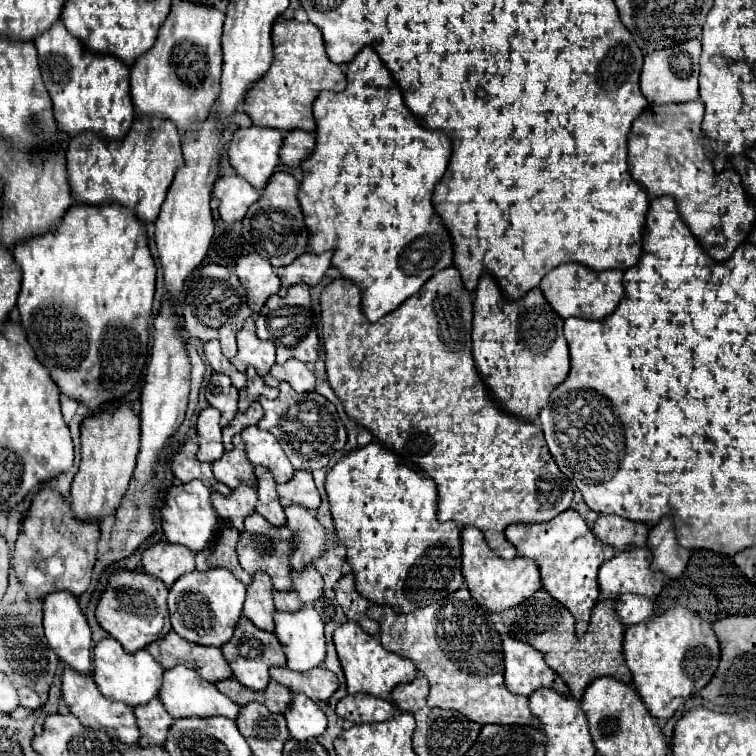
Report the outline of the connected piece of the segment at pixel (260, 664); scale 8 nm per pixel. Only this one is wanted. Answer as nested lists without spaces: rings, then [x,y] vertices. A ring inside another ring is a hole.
[[[241,617],[233,637],[221,647],[223,649],[223,657],[227,659],[227,663],[231,665],[231,671],[235,675],[235,679],[239,683],[243,683],[245,687],[253,689],[253,691],[263,691],[269,683],[269,667],[277,667],[277,665],[285,665],[285,653],[277,641],[277,637],[269,631],[257,629],[247,617]]]

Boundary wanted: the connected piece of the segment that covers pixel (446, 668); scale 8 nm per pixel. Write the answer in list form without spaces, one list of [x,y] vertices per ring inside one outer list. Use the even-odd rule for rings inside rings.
[[[465,587],[447,595],[447,599],[441,599],[439,603],[433,603],[429,607],[417,609],[407,615],[395,613],[387,605],[371,605],[367,609],[367,617],[379,623],[381,645],[391,653],[411,659],[415,663],[417,671],[425,675],[425,679],[431,685],[431,691],[427,697],[429,707],[459,711],[467,719],[471,719],[479,725],[497,723],[497,725],[537,727],[537,717],[533,717],[529,711],[529,699],[523,695],[513,695],[503,683],[503,647],[501,647],[501,637],[495,629],[491,615],[475,599],[471,599],[471,595]]]

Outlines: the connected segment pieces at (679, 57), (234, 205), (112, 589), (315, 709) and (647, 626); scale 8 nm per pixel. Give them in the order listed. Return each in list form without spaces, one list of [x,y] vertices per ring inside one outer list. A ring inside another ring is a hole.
[[[691,39],[683,45],[675,45],[671,49],[655,51],[645,55],[643,71],[641,71],[641,93],[653,105],[665,103],[683,103],[683,101],[697,101],[699,99],[699,55],[701,55],[701,41]]]
[[[239,175],[219,177],[213,183],[211,193],[219,199],[219,215],[225,223],[241,221],[247,213],[247,209],[259,201],[261,193],[259,189],[253,189],[245,179]]]
[[[117,569],[111,577],[109,583],[97,603],[95,617],[99,625],[115,637],[127,653],[135,653],[145,649],[149,643],[161,639],[171,631],[169,625],[169,611],[167,611],[167,587],[141,571],[127,571],[127,569]]]
[[[295,695],[291,707],[283,715],[287,719],[287,729],[291,737],[299,741],[319,737],[327,727],[327,719],[323,711],[307,695]]]
[[[679,605],[645,623],[627,627],[623,643],[625,665],[633,675],[633,687],[655,719],[673,717],[689,695],[699,693],[711,681],[721,659],[711,625]]]

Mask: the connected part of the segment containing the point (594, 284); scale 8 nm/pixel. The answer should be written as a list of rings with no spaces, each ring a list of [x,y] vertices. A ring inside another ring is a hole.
[[[565,263],[549,271],[543,281],[539,283],[539,289],[543,291],[543,297],[553,307],[555,313],[559,313],[563,319],[569,317],[581,317],[581,319],[605,319],[615,311],[623,297],[623,271],[609,269],[609,271],[591,271],[585,265],[579,263]]]

